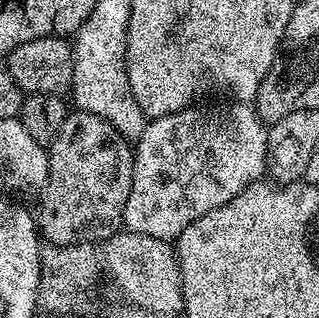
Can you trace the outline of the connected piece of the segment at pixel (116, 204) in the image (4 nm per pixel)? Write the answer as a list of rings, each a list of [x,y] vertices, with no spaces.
[[[73,109],[47,150],[47,185],[39,196],[40,234],[50,243],[69,247],[72,243],[104,241],[122,230],[133,180],[134,148],[130,140],[124,139],[115,125],[107,125],[103,117]]]

